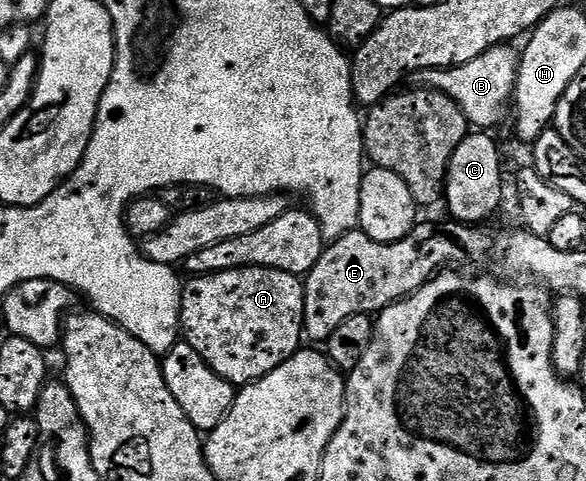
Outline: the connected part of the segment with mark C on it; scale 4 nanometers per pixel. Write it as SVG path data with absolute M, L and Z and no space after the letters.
M470 133L452 153L450 168L446 174L444 203L450 206L455 220L467 225L482 222L502 203L502 155L498 143L490 133Z

